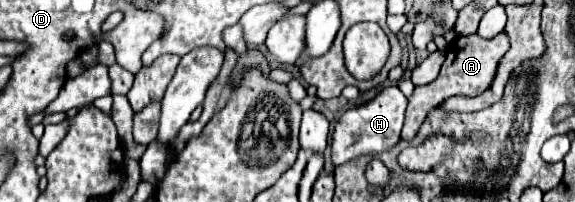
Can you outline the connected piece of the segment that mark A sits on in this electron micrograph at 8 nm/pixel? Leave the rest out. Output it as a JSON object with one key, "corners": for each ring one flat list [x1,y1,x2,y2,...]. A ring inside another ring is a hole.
{"corners":[[506,32,496,34,494,38,482,38,478,34,470,34,470,36,458,36,454,44,450,44,452,48,446,50,446,60,442,64,442,70,438,74,438,78,426,86,418,86,412,94,412,100,408,100,408,110,406,110,406,122,402,128,402,138,412,138,420,124,424,122,426,114,430,108,442,104,446,98,456,96,456,94,464,94,464,96,478,96,482,92,486,92,496,76,498,64,502,60,502,56,508,52,510,42]]}

